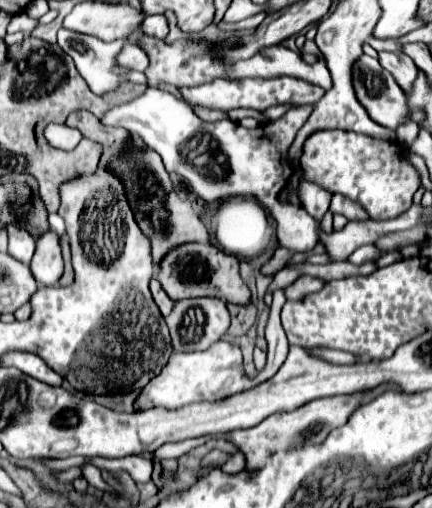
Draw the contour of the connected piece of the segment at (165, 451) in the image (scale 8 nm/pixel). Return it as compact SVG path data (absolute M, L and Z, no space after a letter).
M202 436L198 438L187 439L181 442L167 443L159 447L153 453L154 469L152 473L152 480L157 485L157 488L161 490L163 487L162 481L159 476L160 471L162 470L162 466L160 463L162 459L173 459L173 458L177 459L179 456L182 456L183 454L187 453L193 447L196 447L196 445L201 445L204 442L207 442L207 440L211 440L211 438L219 438L219 436Z

